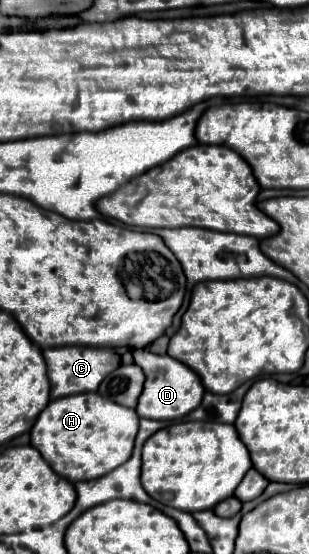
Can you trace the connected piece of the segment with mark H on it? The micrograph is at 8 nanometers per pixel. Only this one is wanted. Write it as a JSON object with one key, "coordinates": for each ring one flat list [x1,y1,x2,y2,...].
{"coordinates":[[85,392,51,400,31,428,31,444,69,482,95,480,129,460,137,428,139,414,135,410,117,406,97,392]]}

